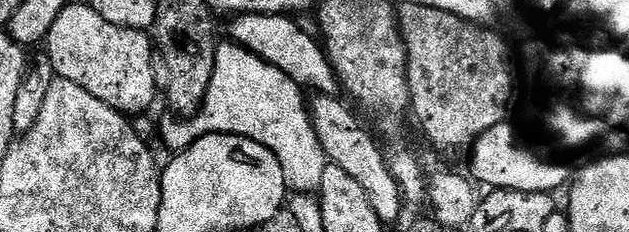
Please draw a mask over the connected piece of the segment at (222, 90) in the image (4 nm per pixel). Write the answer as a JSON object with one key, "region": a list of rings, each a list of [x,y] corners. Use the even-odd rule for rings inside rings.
{"region":[[[232,42],[218,43],[215,74],[211,74],[211,86],[207,90],[207,98],[201,109],[188,118],[178,118],[172,114],[166,117],[161,124],[161,140],[170,148],[170,153],[180,154],[205,136],[246,136],[249,140],[259,142],[259,146],[267,146],[267,150],[271,150],[271,154],[279,158],[279,166],[283,166],[286,189],[294,193],[310,194],[320,189],[327,161],[323,146],[319,146],[313,130],[313,119],[309,117],[306,93],[294,80],[287,78],[283,70],[263,62],[263,58],[247,51],[243,46]]]}

